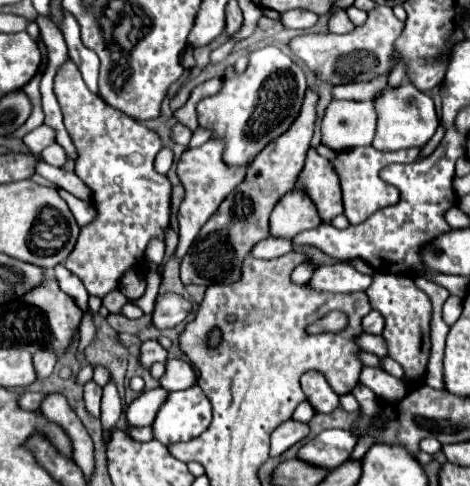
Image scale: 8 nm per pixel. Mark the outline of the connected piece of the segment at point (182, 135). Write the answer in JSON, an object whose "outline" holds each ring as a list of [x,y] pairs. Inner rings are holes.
{"outline":[[[174,126],[172,132],[170,132],[172,142],[176,142],[176,144],[180,144],[180,146],[188,146],[190,136],[192,136],[192,132],[190,132],[190,130],[184,130],[184,126]]]}

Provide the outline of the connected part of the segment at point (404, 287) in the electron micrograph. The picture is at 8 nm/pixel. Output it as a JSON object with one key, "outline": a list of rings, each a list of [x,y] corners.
{"outline":[[[378,274],[372,286],[366,290],[366,296],[372,302],[372,310],[378,310],[386,320],[382,338],[386,340],[388,356],[394,358],[404,368],[404,378],[410,384],[414,386],[422,384],[426,376],[426,364],[430,360],[430,320],[432,320],[430,298],[414,284],[410,276],[396,274]]]}

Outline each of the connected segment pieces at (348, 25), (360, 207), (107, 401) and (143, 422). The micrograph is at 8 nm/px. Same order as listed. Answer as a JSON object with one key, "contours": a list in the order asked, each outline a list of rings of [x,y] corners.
{"contours":[[[[334,10],[330,16],[328,16],[328,32],[334,32],[334,34],[346,34],[354,28],[354,24],[348,20],[346,12],[344,10]]],[[[372,146],[336,152],[336,156],[330,162],[334,164],[334,170],[338,172],[338,178],[340,178],[342,196],[344,196],[344,214],[348,216],[350,224],[360,224],[376,210],[396,204],[396,188],[392,184],[386,184],[384,180],[380,180],[378,172],[380,172],[380,168],[384,168],[392,162],[414,162],[420,156],[420,152],[422,152],[420,148],[398,150],[398,152],[378,152]]],[[[110,378],[108,384],[102,388],[102,412],[100,412],[102,430],[106,432],[106,444],[110,442],[112,430],[116,430],[116,422],[118,422],[120,414],[122,414],[122,400],[120,400],[114,380]]],[[[156,388],[156,390],[144,390],[132,404],[126,408],[126,424],[130,428],[134,426],[150,426],[154,422],[154,416],[160,408],[160,404],[166,400],[166,390]]]]}

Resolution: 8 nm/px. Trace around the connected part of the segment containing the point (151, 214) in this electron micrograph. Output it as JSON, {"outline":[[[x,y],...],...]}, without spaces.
{"outline":[[[69,58],[58,68],[54,76],[54,94],[58,98],[58,104],[64,114],[64,126],[78,150],[76,158],[76,174],[78,178],[92,190],[92,202],[98,212],[98,216],[80,228],[78,242],[70,256],[66,258],[66,268],[72,270],[82,284],[86,286],[88,294],[96,294],[104,298],[110,290],[118,286],[118,280],[122,274],[136,266],[142,268],[144,264],[144,250],[148,246],[148,240],[154,236],[160,236],[162,230],[168,226],[170,218],[170,180],[154,170],[154,158],[162,148],[160,138],[132,120],[130,116],[118,112],[116,108],[108,106],[99,96],[90,92],[82,79],[78,67]]]}

